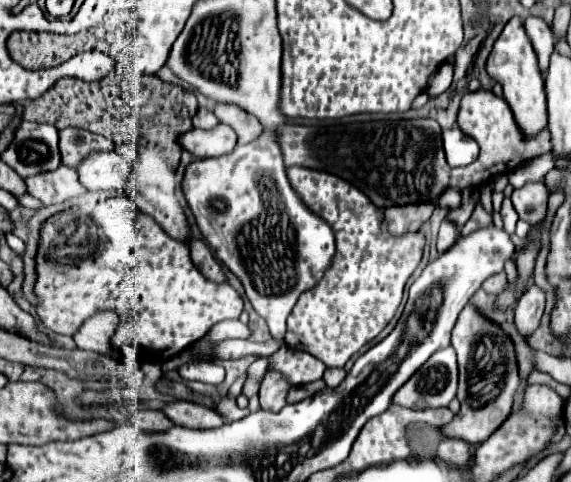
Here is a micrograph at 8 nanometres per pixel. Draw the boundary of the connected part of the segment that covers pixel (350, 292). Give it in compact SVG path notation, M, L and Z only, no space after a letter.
M288 167L286 175L292 189L304 201L304 205L332 227L336 235L336 255L330 263L330 269L324 273L322 281L314 285L314 289L308 289L294 305L288 317L288 331L284 339L290 347L290 333L296 333L298 345L314 357L318 357L326 367L344 367L356 351L370 343L392 321L402 301L404 285L422 259L426 239L422 231L394 237L384 221L384 211L378 209L362 191L358 191L354 185L336 175L306 167Z

